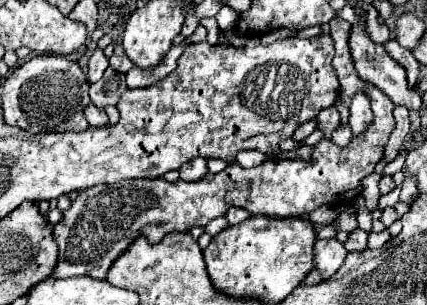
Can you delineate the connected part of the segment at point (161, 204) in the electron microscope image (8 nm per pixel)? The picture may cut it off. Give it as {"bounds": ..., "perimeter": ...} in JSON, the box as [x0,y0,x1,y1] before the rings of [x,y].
{"bounds":[52,16,394,280],"perimeter":[[[334,16],[330,20],[330,36],[334,38],[334,44],[336,44],[334,70],[338,74],[342,94],[356,94],[356,90],[360,92],[362,88],[370,94],[374,120],[368,126],[368,130],[364,130],[362,134],[352,134],[352,140],[344,148],[336,146],[332,140],[322,138],[314,146],[308,160],[302,160],[302,158],[286,158],[286,160],[280,160],[280,162],[270,162],[268,160],[268,162],[264,162],[256,168],[250,168],[250,170],[246,170],[238,164],[230,164],[222,172],[206,174],[206,178],[202,178],[198,182],[184,182],[184,180],[166,182],[164,178],[154,178],[154,180],[126,180],[126,182],[118,182],[118,184],[98,184],[98,186],[92,186],[88,190],[82,190],[72,200],[72,204],[64,212],[62,220],[58,224],[54,224],[54,238],[58,242],[60,254],[58,254],[58,264],[52,272],[52,278],[90,276],[90,278],[104,280],[106,272],[114,264],[114,258],[118,258],[118,254],[124,254],[126,246],[130,246],[130,242],[134,242],[134,238],[140,238],[144,234],[150,244],[158,244],[166,234],[188,232],[192,226],[206,226],[212,218],[224,216],[226,210],[232,208],[232,206],[244,208],[252,216],[264,214],[264,216],[272,216],[272,218],[292,218],[292,216],[310,214],[312,210],[320,208],[322,202],[330,204],[330,206],[342,206],[342,204],[346,204],[346,200],[352,200],[352,198],[360,196],[362,180],[368,174],[372,174],[374,166],[382,160],[384,144],[390,138],[390,132],[394,130],[394,116],[392,116],[394,104],[390,102],[390,98],[386,98],[386,94],[380,92],[376,86],[366,84],[364,80],[360,80],[358,74],[354,72],[350,52],[348,52],[350,26],[352,26],[350,22],[346,22],[338,16]]]}

